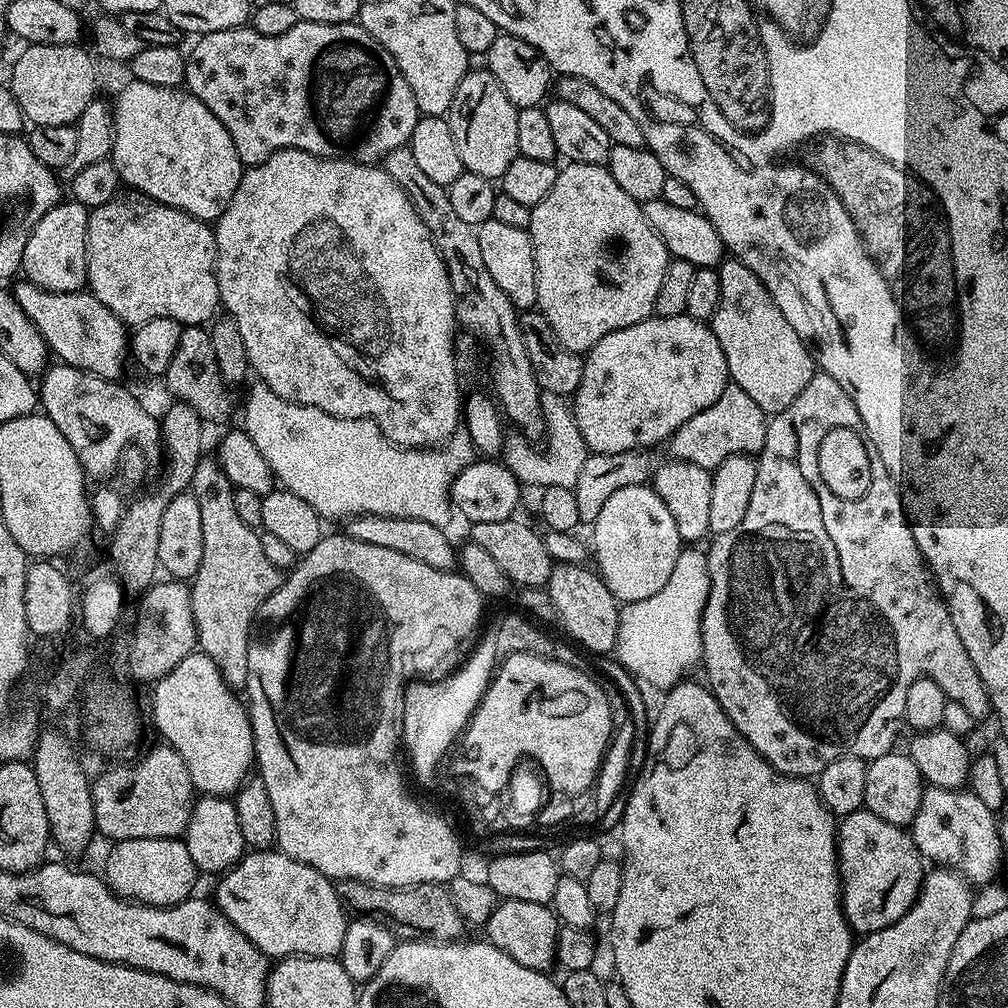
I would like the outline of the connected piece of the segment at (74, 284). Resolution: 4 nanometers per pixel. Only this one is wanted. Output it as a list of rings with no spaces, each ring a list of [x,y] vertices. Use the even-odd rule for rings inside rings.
[[[71,198],[54,205],[34,226],[20,263],[23,275],[48,292],[79,292],[88,282],[86,230],[89,209]]]

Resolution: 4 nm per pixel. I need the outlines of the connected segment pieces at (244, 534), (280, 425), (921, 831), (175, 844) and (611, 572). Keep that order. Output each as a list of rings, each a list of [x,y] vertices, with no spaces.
[[[203,458],[198,462],[190,491],[198,502],[202,514],[202,566],[190,581],[192,590],[192,610],[196,623],[196,643],[199,651],[214,662],[228,688],[244,690],[248,687],[248,645],[258,620],[258,613],[266,598],[273,596],[282,583],[282,570],[266,558],[262,550],[260,532],[246,526],[234,510],[234,489],[230,478],[222,474],[220,462],[215,458]]]
[[[259,382],[253,384],[253,388],[248,392],[248,401],[244,404],[244,424],[242,424],[242,428],[243,431],[250,434],[250,438],[254,438],[254,446],[258,446],[258,450],[262,450],[262,458],[266,458],[273,477],[278,481],[279,487],[283,491],[298,494],[298,498],[302,498],[302,502],[314,506],[316,513],[325,521],[341,520],[341,522],[344,522],[354,516],[374,514],[386,518],[418,518],[418,522],[430,522],[430,526],[438,526],[443,529],[449,527],[448,519],[454,516],[451,493],[452,483],[457,474],[466,465],[471,464],[474,459],[472,439],[468,437],[467,431],[457,431],[449,436],[443,444],[431,448],[398,448],[381,434],[373,420],[347,420],[346,418],[331,416],[317,408],[307,408],[301,404],[286,402],[282,398],[278,398],[278,394],[274,394],[274,390],[270,390],[270,386]]]
[[[925,787],[922,802],[918,802],[918,814],[914,814],[910,825],[912,840],[918,846],[921,857],[933,865],[950,868],[964,877],[973,886],[991,884],[997,879],[996,871],[1000,868],[1006,856],[1006,850],[1000,841],[998,820],[990,810],[971,790],[958,788],[933,788]]]
[[[134,838],[113,843],[111,847],[104,860],[102,879],[117,896],[152,908],[168,908],[193,895],[198,869],[183,839]]]
[[[648,484],[626,486],[626,490],[616,491],[606,501],[606,506],[602,506],[590,532],[590,552],[594,560],[596,556],[595,571],[617,601],[624,604],[658,594],[658,590],[666,586],[682,551],[678,525],[674,523],[666,502],[662,502],[655,487]]]

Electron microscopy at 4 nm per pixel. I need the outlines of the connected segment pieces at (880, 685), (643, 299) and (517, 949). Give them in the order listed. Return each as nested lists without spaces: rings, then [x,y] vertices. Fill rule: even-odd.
[[[817,371],[811,378],[810,382],[806,382],[806,390],[802,390],[802,394],[798,394],[798,398],[794,398],[794,402],[790,402],[790,406],[786,406],[786,410],[775,413],[768,421],[768,429],[766,430],[766,442],[762,446],[762,450],[758,453],[756,460],[756,477],[754,478],[754,491],[750,493],[750,506],[746,506],[746,515],[743,516],[742,522],[738,522],[738,526],[734,526],[734,530],[726,530],[719,533],[715,537],[716,540],[712,545],[706,548],[708,554],[708,565],[710,566],[710,594],[708,601],[704,607],[704,617],[700,620],[700,637],[702,638],[702,668],[708,671],[707,687],[714,694],[714,698],[722,706],[722,710],[730,718],[730,722],[742,734],[742,738],[750,746],[754,746],[754,750],[762,759],[783,776],[798,776],[801,778],[819,777],[822,770],[826,770],[826,766],[830,766],[830,762],[834,762],[843,756],[857,756],[865,762],[878,758],[882,754],[893,751],[896,740],[896,731],[902,728],[904,711],[906,710],[906,690],[910,690],[910,686],[919,676],[929,676],[934,682],[938,682],[938,686],[942,686],[942,690],[947,694],[949,701],[958,706],[962,706],[962,710],[966,710],[966,714],[970,714],[970,718],[974,718],[977,722],[984,722],[987,716],[993,715],[992,703],[988,701],[988,691],[982,682],[982,678],[978,678],[978,670],[974,670],[974,662],[970,662],[970,654],[966,654],[966,646],[962,646],[962,638],[958,638],[958,630],[954,626],[954,622],[950,618],[950,610],[948,602],[944,599],[944,595],[940,593],[940,587],[936,584],[936,578],[932,574],[932,569],[924,560],[924,556],[920,553],[918,542],[914,542],[914,534],[912,533],[912,525],[908,523],[907,515],[904,511],[904,503],[900,500],[900,490],[890,478],[890,474],[886,470],[886,466],[882,466],[882,458],[878,458],[878,454],[872,448],[872,443],[868,440],[868,435],[864,432],[864,423],[858,414],[858,410],[854,406],[854,402],[850,402],[850,394],[846,394],[846,390],[842,386],[838,386],[838,382],[834,382],[834,378],[830,378],[825,372]],[[826,444],[834,444],[832,446],[832,472],[844,472],[844,476],[834,476],[834,480],[838,482],[838,488],[832,488],[830,482],[824,476],[824,468],[822,468],[822,446]],[[836,444],[858,444],[856,448],[862,450],[864,462],[860,462],[860,466],[856,466],[858,462],[854,462],[854,466],[842,466],[846,462],[840,462],[840,446]]]
[[[568,162],[563,166],[565,168],[561,167],[556,173],[556,181],[554,186],[550,186],[550,194],[546,194],[546,198],[542,198],[542,202],[531,205],[532,217],[526,231],[532,240],[532,249],[534,250],[536,277],[538,278],[536,303],[539,311],[544,313],[546,322],[554,330],[558,342],[562,346],[566,346],[566,350],[577,354],[587,354],[606,334],[610,334],[614,330],[622,330],[626,326],[634,326],[655,313],[658,290],[662,286],[662,278],[666,274],[666,266],[670,257],[662,238],[658,238],[658,234],[646,222],[641,201],[630,198],[630,194],[626,194],[626,190],[622,190],[622,186],[618,186],[618,182],[614,182],[614,178],[604,164],[573,164]]]
[[[500,900],[494,914],[482,926],[487,943],[502,950],[514,962],[535,972],[547,973],[548,967],[556,964],[556,940],[560,937],[562,925],[555,912],[546,904]]]

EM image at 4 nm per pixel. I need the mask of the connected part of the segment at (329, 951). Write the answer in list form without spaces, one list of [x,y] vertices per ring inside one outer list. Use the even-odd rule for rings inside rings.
[[[252,850],[241,856],[239,862],[219,877],[214,903],[220,913],[246,936],[262,954],[269,958],[285,956],[339,957],[346,938],[349,917],[344,916],[346,905],[336,893],[335,883],[309,864],[298,862],[279,850]]]

